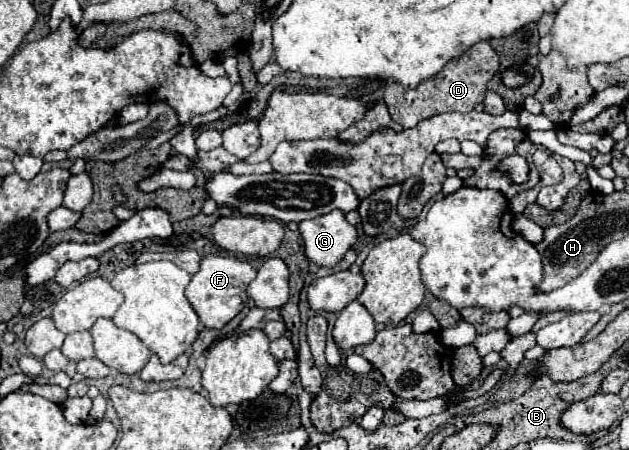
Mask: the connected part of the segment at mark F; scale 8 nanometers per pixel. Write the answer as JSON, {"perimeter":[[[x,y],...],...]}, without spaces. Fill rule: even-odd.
{"perimeter":[[[209,254],[201,260],[199,272],[195,272],[191,276],[191,282],[185,290],[187,300],[191,302],[193,310],[199,316],[199,322],[205,328],[223,328],[231,318],[235,318],[243,306],[249,302],[247,298],[247,286],[249,282],[255,278],[255,270],[251,264],[233,258],[233,256],[217,256],[217,254]]]}

